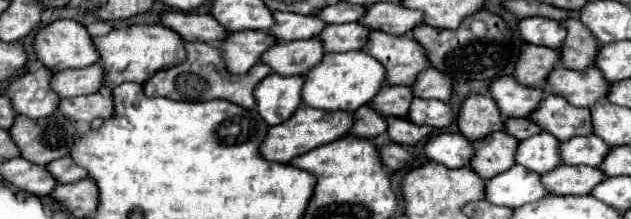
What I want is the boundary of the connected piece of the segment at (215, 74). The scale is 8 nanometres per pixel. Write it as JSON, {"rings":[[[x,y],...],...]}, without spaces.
{"rings":[[[186,43],[188,59],[182,65],[162,69],[156,75],[152,75],[144,83],[144,93],[146,97],[166,97],[174,101],[210,101],[210,99],[228,99],[236,105],[244,105],[246,109],[256,107],[256,97],[254,97],[254,87],[272,73],[272,69],[266,63],[254,65],[250,73],[244,75],[230,75],[226,69],[226,63],[222,59],[222,51],[216,49],[216,45],[210,43]]]}

